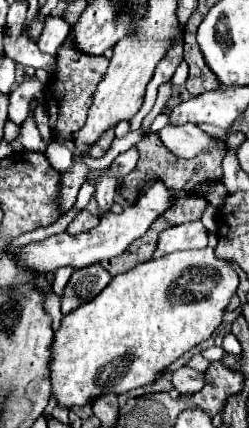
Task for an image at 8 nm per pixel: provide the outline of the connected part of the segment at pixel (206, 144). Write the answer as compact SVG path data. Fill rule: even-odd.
M186 123L182 127L166 125L164 129L158 131L158 137L162 139L162 145L168 151L172 151L176 157L186 157L186 159L192 159L198 153L216 147L218 143L214 137L210 137L192 123Z

